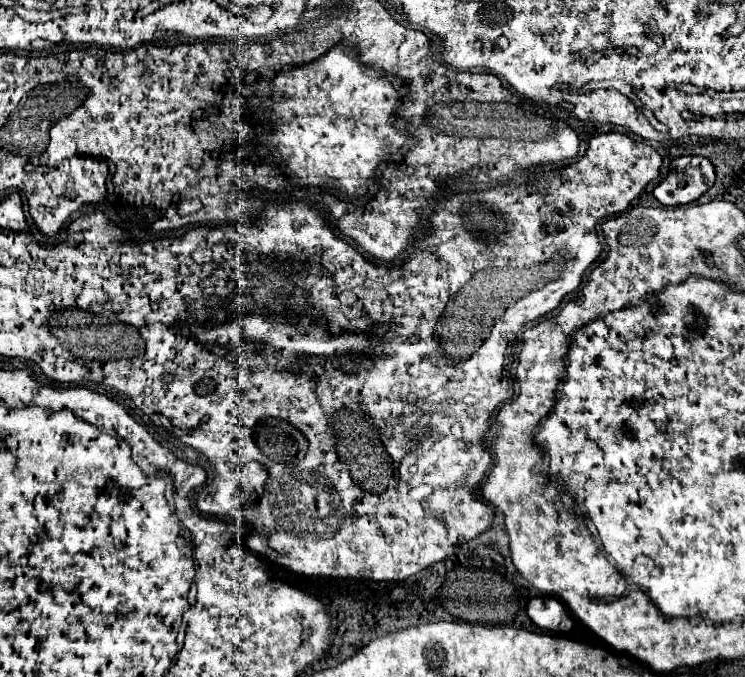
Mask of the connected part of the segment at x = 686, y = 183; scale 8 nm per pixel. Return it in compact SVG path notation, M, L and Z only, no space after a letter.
M680 156L672 162L670 174L654 188L664 206L682 206L698 200L714 184L714 166L702 156Z

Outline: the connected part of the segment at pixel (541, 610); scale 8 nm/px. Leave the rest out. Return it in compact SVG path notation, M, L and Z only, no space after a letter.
M548 596L532 598L528 602L526 612L538 628L548 630L552 634L566 634L574 628L574 620L568 616L566 606L556 598L548 598Z

